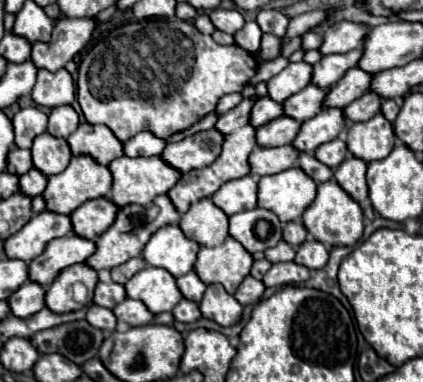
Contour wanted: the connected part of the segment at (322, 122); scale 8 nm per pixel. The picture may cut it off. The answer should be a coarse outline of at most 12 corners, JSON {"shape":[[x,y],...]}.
{"shape":[[322,108],[292,142],[314,152],[346,128],[342,108]]}

